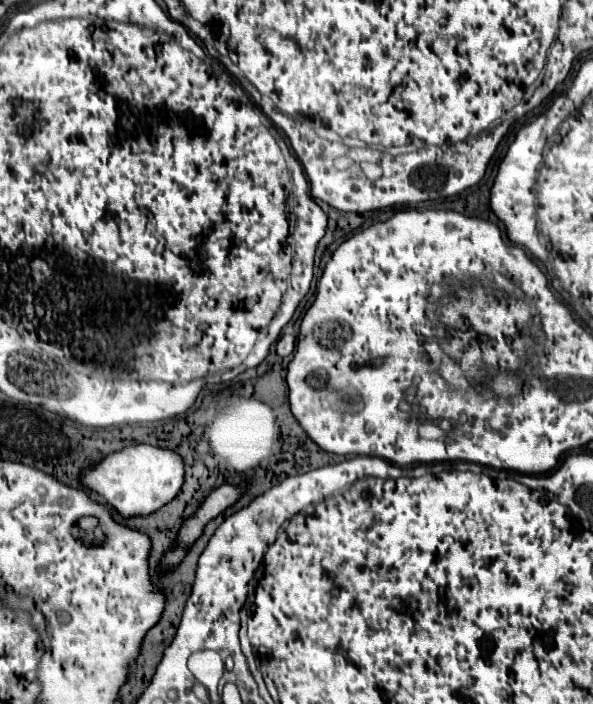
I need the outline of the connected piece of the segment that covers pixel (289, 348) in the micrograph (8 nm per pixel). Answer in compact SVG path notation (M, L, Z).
M284 333L282 337L280 337L280 341L278 341L278 355L280 357L288 357L288 355L292 355L294 353L294 345L296 343L296 337L292 335L292 333Z

